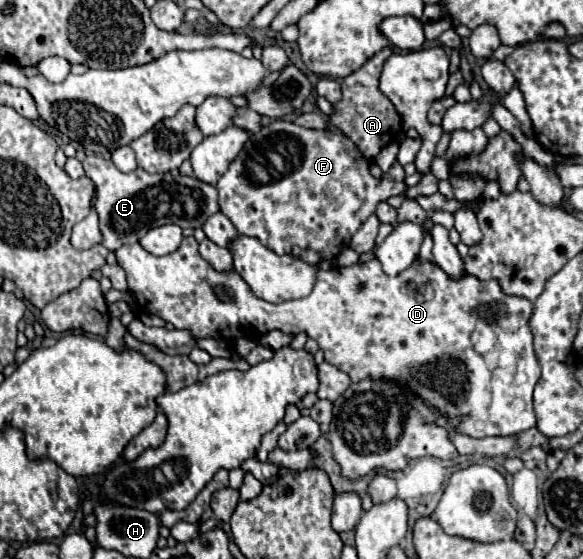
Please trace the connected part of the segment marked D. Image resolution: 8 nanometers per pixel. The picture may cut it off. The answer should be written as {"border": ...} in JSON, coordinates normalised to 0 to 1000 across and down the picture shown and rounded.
{"border":[[[317,424],[304,449],[280,460],[252,453],[238,435],[214,438],[201,445],[201,467],[218,485],[218,506],[235,531],[238,553],[256,564],[273,564],[280,574],[297,578],[300,589],[321,589],[334,606],[383,606],[400,614],[410,603],[444,606],[468,589],[496,599],[523,592],[547,614],[557,646],[595,667],[602,682],[612,685],[626,674],[674,678],[708,692],[732,725],[750,728],[763,742],[801,742],[804,750],[784,764],[794,778],[887,778],[918,764],[914,692],[928,674],[928,657],[914,628],[914,596],[907,589],[914,542],[907,535],[866,528],[859,513],[852,513],[852,503],[825,506],[808,492],[780,503],[746,470],[726,470],[722,463],[688,492],[667,496],[654,481],[654,470],[640,463],[619,474],[578,474],[564,485],[547,485],[533,528],[465,546],[441,535],[407,485],[372,488],[358,478],[341,456],[334,424]]]}

